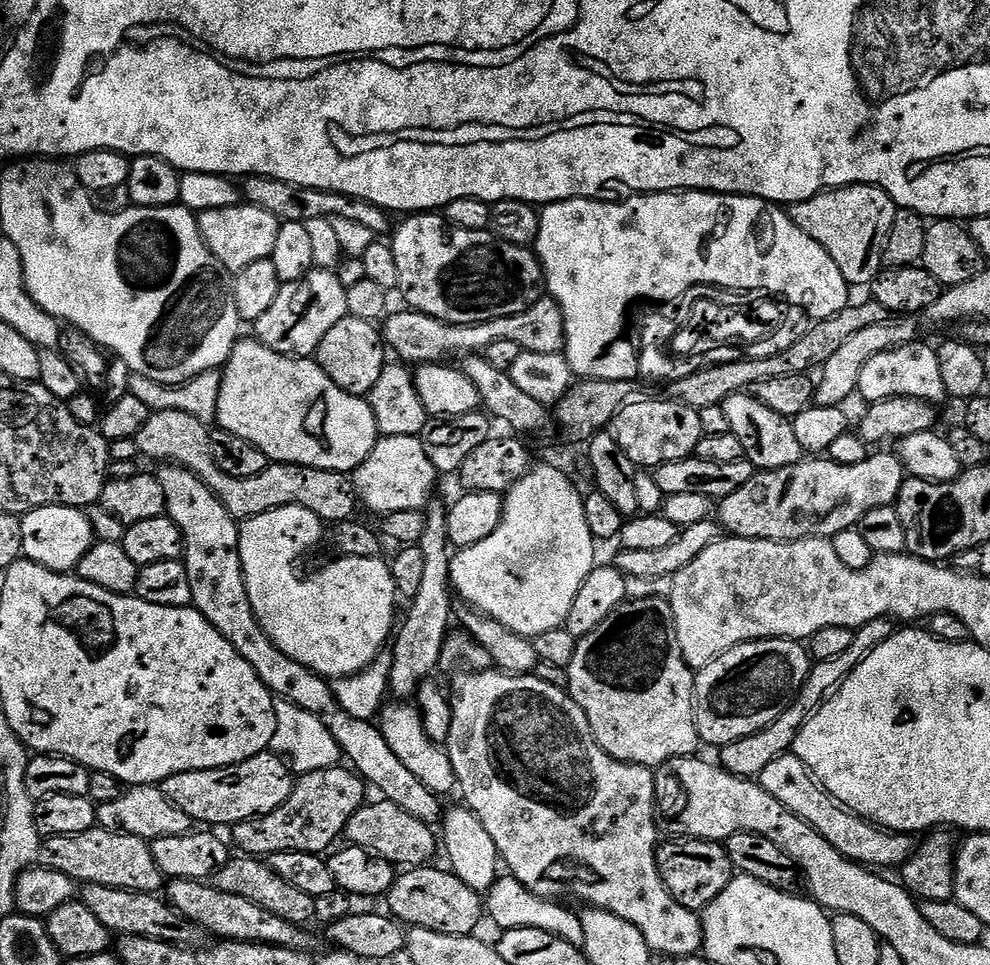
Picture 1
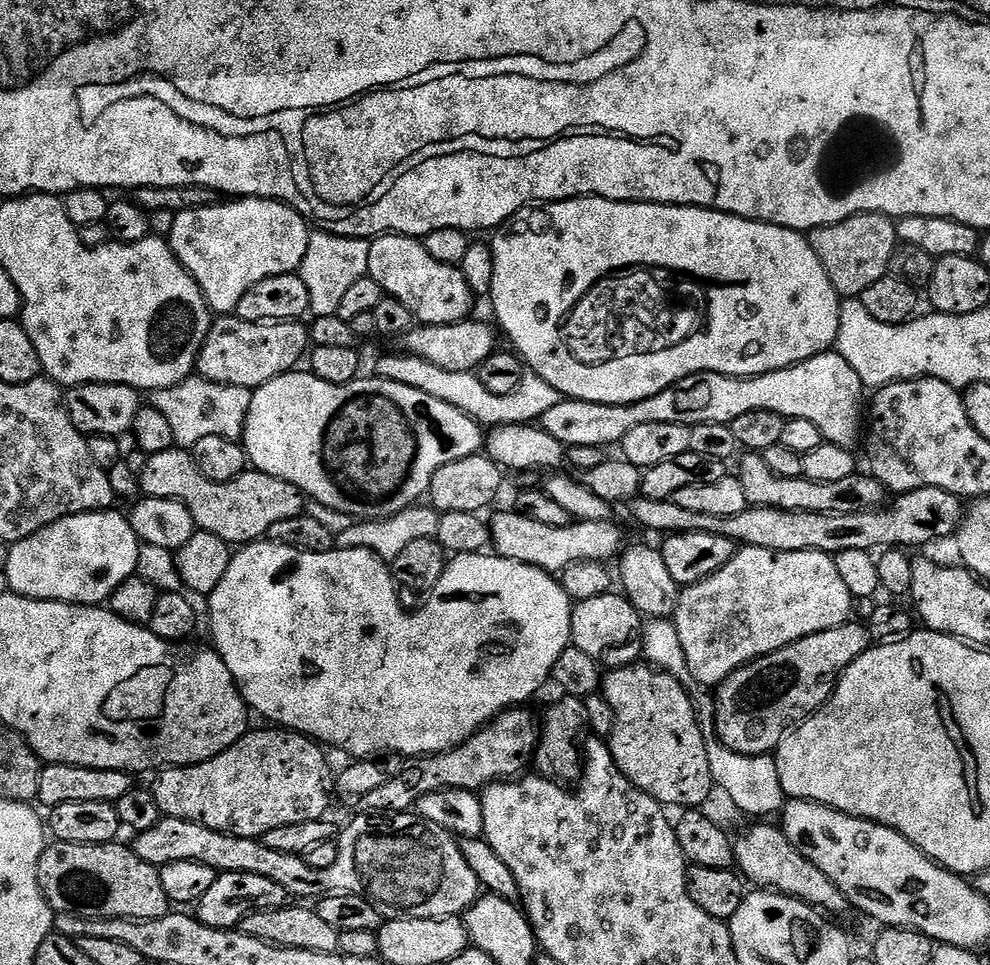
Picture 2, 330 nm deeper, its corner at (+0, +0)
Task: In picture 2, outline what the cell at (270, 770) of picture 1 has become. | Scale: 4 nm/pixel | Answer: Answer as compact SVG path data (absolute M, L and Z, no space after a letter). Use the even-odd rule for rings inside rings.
M264 726L261 732L256 732L256 730L248 731L241 740L234 742L234 746L230 746L222 754L218 754L206 762L168 766L157 771L155 773L156 781L151 781L150 787L161 813L165 817L194 822L198 826L206 826L215 832L229 832L231 836L241 836L242 838L254 840L263 838L270 830L278 830L278 826L294 826L294 822L314 822L315 820L323 820L329 815L327 813L328 807L332 804L332 796L334 797L334 768L328 765L328 756L323 751L327 752L317 741L311 740L308 736L301 736L299 732L281 730L276 726Z

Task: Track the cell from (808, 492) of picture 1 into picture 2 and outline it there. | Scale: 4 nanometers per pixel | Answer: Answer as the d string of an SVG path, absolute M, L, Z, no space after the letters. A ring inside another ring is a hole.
M919 488L918 490L910 490L909 492L897 495L896 500L892 504L889 512L885 510L877 510L874 512L859 512L858 514L818 514L817 512L795 512L794 510L778 510L777 508L754 508L749 506L742 514L734 514L730 518L714 518L714 514L693 514L690 510L682 510L682 506L678 506L672 500L646 500L637 498L631 501L632 516L644 528L649 528L652 532L660 532L659 534L671 534L674 532L709 532L710 534L722 534L726 538L736 541L737 545L747 546L750 548L761 548L762 550L774 550L775 552L827 552L835 554L842 550L876 550L883 546L885 549L899 546L904 550L913 550L912 548L920 548L923 544L932 544L935 540L944 540L955 537L957 528L960 527L962 519L962 500L961 497L950 494L946 490L938 490L937 488Z

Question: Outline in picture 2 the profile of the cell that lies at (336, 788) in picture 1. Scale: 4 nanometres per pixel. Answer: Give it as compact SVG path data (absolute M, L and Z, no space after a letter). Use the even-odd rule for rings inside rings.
M524 706L510 708L483 728L479 728L470 738L466 738L464 744L448 752L436 752L433 756L409 759L399 774L391 776L386 783L378 786L378 790L370 790L366 797L366 804L372 807L369 809L376 814L406 812L415 809L418 801L426 794L443 788L479 793L490 784L519 777L525 771L523 768L533 763L536 743L540 741L537 717L532 717L528 710Z

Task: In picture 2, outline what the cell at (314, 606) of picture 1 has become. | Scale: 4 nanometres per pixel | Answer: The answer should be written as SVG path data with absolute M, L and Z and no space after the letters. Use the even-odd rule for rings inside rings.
M265 538L257 540L255 544L245 544L233 555L230 562L230 570L226 570L226 574L222 578L222 582L218 582L218 586L212 591L212 595L208 597L210 602L210 618L212 619L212 635L211 643L214 642L215 652L226 662L226 666L230 670L230 674L234 678L234 682L239 686L240 692L244 696L244 703L248 705L253 713L256 712L260 716L265 716L267 723L272 726L279 726L281 729L290 732L299 732L301 736L308 736L311 740L319 742L321 745L329 746L333 744L336 748L341 748L344 752L349 752L352 758L372 758L377 754L375 752L384 752L383 754L399 754L404 758L419 758L421 756L433 756L436 752L448 752L452 748L458 747L466 742L466 738L470 738L485 724L496 719L502 712L508 711L510 708L527 705L528 699L543 686L549 683L552 671L554 670L554 662L558 662L558 654L562 654L562 650L566 650L572 643L572 609L574 601L566 594L566 590L559 582L559 579L553 573L544 572L540 568L535 568L529 564L522 562L514 562L507 560L495 554L486 556L483 551L462 553L453 555L449 559L447 566L444 568L442 578L438 582L438 586L434 586L434 590L427 593L424 605L417 612L407 612L400 605L401 593L398 591L398 585L392 579L392 569L385 561L376 556L370 550L362 550L361 548L333 548L328 553L312 553L301 551L299 548L292 548L290 545L278 544L275 541Z

